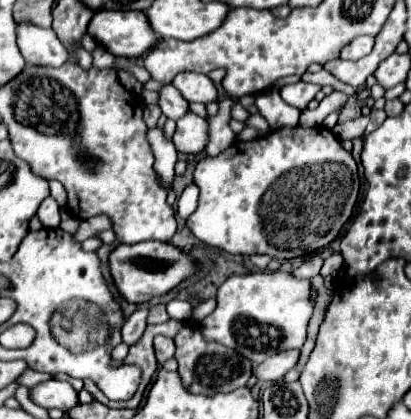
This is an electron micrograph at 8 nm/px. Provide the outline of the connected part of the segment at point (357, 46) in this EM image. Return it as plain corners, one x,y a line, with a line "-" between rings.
359,36
341,50
341,58
343,60
359,60
371,52
373,44
375,44
375,40
371,36

